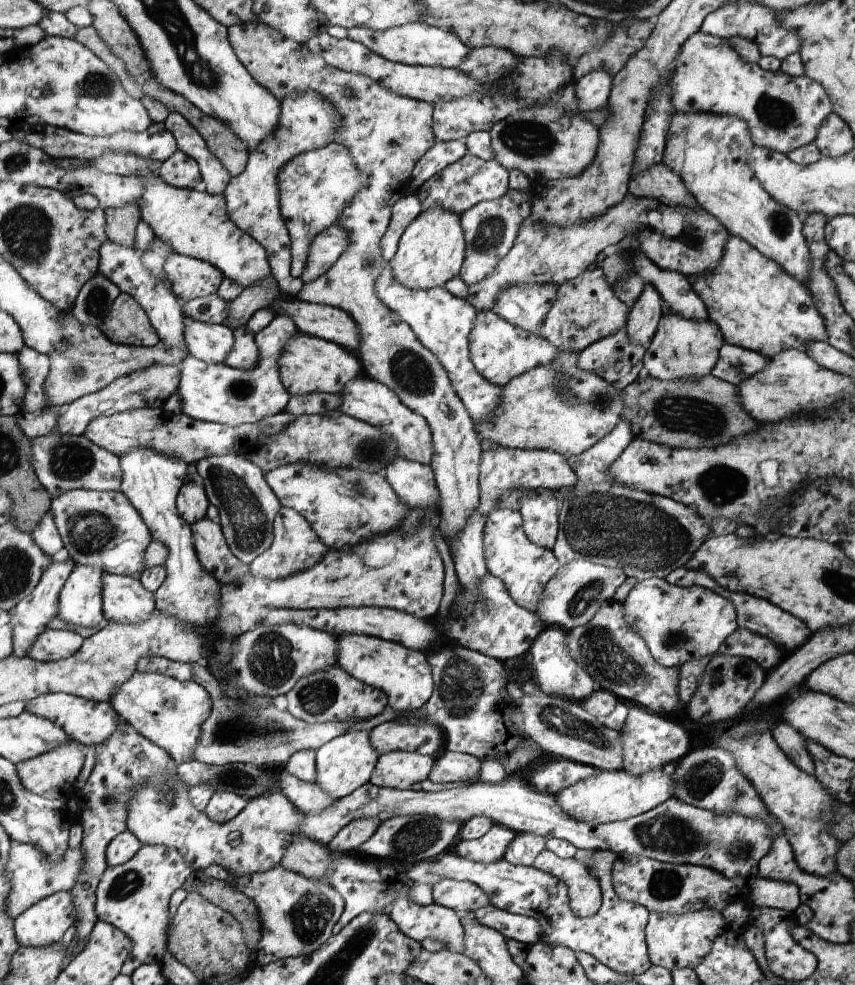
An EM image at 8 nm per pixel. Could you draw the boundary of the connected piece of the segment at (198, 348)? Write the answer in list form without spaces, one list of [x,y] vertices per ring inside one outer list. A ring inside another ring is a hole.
[[[189,321],[184,330],[187,354],[210,365],[226,362],[232,350],[232,331],[223,324]]]

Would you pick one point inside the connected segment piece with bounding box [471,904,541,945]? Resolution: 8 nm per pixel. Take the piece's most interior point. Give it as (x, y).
(522, 928)

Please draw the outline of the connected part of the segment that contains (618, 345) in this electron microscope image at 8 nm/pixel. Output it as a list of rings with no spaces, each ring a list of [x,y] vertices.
[[[624,327],[600,338],[577,353],[576,362],[584,371],[599,375],[620,391],[637,379],[645,348],[631,344]]]

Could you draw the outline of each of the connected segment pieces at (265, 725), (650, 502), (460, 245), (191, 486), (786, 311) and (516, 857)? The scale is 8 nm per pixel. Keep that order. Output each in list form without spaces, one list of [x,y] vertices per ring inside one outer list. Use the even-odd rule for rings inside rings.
[[[192,663],[191,680],[200,683],[211,695],[212,712],[200,730],[200,738],[196,748],[192,750],[192,758],[207,766],[221,766],[225,763],[253,765],[260,768],[273,769],[287,764],[288,758],[301,749],[317,750],[332,738],[345,733],[352,724],[363,719],[351,721],[324,722],[309,724],[301,719],[293,718],[289,711],[280,711],[269,704],[264,709],[241,705],[229,701],[220,693],[214,676],[206,666]]]
[[[621,420],[612,432],[597,441],[583,453],[571,457],[571,467],[575,474],[576,485],[570,495],[561,502],[558,525],[552,553],[556,555],[559,567],[571,561],[587,561],[609,568],[619,567],[626,577],[636,577],[638,581],[649,576],[664,579],[671,571],[683,567],[698,549],[698,546],[710,536],[708,526],[703,518],[681,503],[670,498],[646,493],[625,486],[613,480],[611,466],[624,448],[633,439],[627,421]]]
[[[441,207],[422,210],[399,237],[395,254],[388,260],[393,278],[409,290],[424,290],[443,287],[443,284],[460,272],[466,242],[460,218]]]
[[[191,481],[185,482],[179,490],[179,496],[176,497],[176,509],[189,526],[205,516],[208,505],[204,488]]]
[[[727,235],[716,265],[701,276],[690,276],[690,282],[693,292],[705,305],[707,320],[718,326],[722,339],[727,344],[755,351],[767,359],[785,349],[805,351],[809,341],[827,342],[823,319],[812,305],[812,296],[808,288],[738,236]]]
[[[515,833],[514,840],[503,853],[503,858],[513,865],[530,867],[535,857],[544,849],[546,838],[531,833]]]

